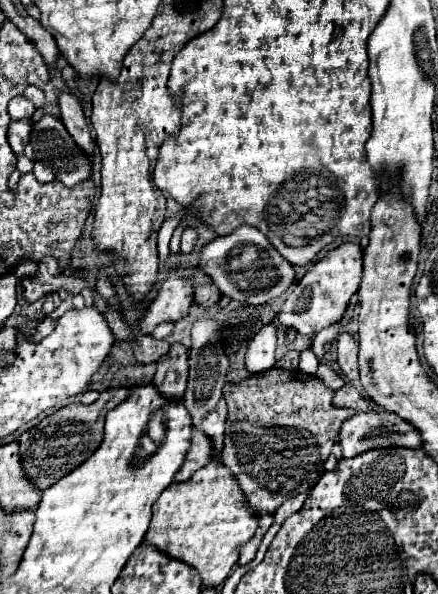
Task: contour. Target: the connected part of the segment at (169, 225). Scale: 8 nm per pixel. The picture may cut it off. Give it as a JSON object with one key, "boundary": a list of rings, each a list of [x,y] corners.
{"boundary":[[[171,217],[171,219],[165,219],[161,231],[159,231],[159,259],[161,263],[165,263],[169,259],[169,241],[171,241],[171,235],[175,231],[175,227],[179,225],[179,217]]]}

